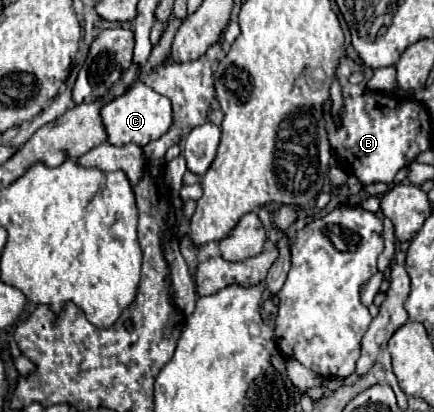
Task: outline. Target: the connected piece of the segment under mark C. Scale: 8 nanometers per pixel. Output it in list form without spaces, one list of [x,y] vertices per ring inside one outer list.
[[[138,80],[130,86],[130,90],[124,96],[108,102],[102,108],[102,120],[108,132],[110,144],[114,146],[138,144],[140,148],[144,148],[150,140],[158,140],[158,136],[164,136],[168,132],[170,124],[174,122],[174,116],[172,116],[170,100]]]

